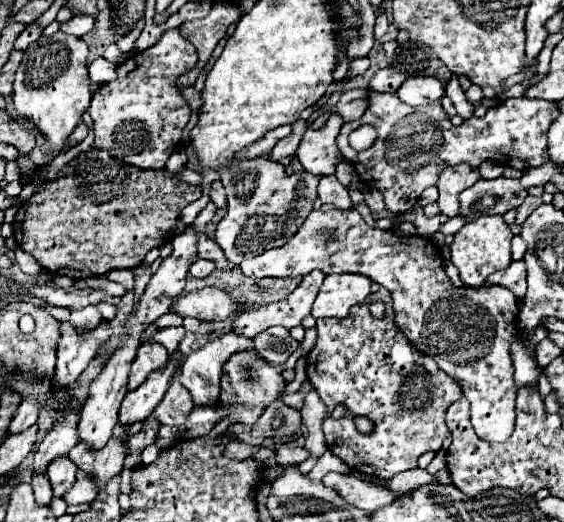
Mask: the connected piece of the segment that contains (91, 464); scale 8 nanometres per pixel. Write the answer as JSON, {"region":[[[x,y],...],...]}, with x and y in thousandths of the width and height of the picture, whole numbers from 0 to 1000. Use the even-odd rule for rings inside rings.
{"region":[[[220,818],[220,833],[209,841],[195,841],[177,864],[163,864],[152,849],[138,849],[124,864],[124,879],[149,902],[156,902],[167,914],[167,925],[184,937],[188,925],[206,914],[216,902],[216,887],[227,872],[227,856],[220,849],[227,845],[227,818]]]}

